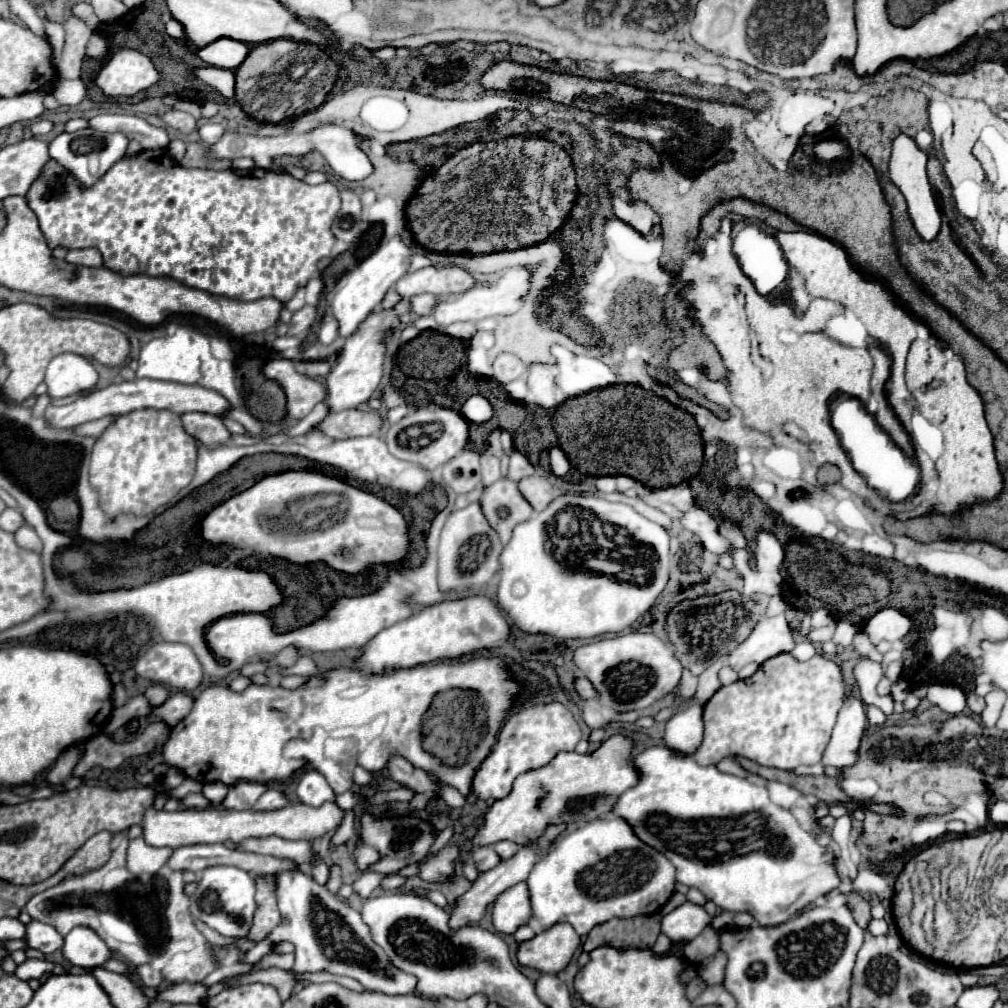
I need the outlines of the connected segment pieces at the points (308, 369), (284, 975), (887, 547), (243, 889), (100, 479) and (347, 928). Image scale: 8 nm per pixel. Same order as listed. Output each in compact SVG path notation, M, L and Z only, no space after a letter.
M318 360L318 362L296 362L296 370L304 376L310 378L322 378L330 372L330 362L326 360Z
M270 968L270 970L260 970L254 974L246 974L240 976L238 980L230 982L230 986L238 986L238 984L252 984L252 982L262 982L262 984L270 984L274 988L278 988L278 994L282 998L282 1002L286 1002L292 994L292 988L296 986L296 980L292 980L292 972L290 970L280 970L280 968Z
M868 534L862 540L862 552L878 556L878 558L892 558L894 554L894 544L878 534Z
M212 866L206 868L198 880L198 888L190 904L190 914L208 924L210 928L214 928L216 932L220 932L222 936L246 936L252 922L252 914L256 910L254 894L254 878L248 872L236 866Z
M138 410L124 414L112 424L98 440L92 452L92 484L100 492L100 504L108 516L118 516L122 512L134 512L136 516L150 516L158 508L170 504L170 500L190 484L196 468L196 438L184 432L180 416L174 412L158 410Z
M282 872L278 878L278 906L282 924L272 930L268 940L292 942L296 946L294 972L330 972L358 980L366 990L402 996L416 994L416 976L402 972L390 964L390 958L370 936L370 928L362 922L360 912L350 908L342 898L328 892L302 872Z

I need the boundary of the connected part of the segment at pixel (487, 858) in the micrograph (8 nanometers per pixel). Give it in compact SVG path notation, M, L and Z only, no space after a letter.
M480 846L472 852L472 860L480 872L486 872L486 870L492 870L494 866L498 866L502 858L490 846Z

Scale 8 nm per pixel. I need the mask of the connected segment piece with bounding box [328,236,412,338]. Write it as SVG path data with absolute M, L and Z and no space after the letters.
M396 236L390 242L381 244L373 254L338 280L336 288L328 296L328 308L338 322L338 336L352 336L358 330L358 326L366 320L366 316L374 312L374 308L381 306L386 292L408 272L410 258L412 250Z

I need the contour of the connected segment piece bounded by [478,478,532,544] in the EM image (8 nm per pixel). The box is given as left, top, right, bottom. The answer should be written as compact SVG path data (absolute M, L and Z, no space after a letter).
M500 478L498 482L486 486L478 502L484 510L488 524L500 536L502 544L508 544L512 530L518 522L524 522L532 516L530 504L520 494L516 482L510 478Z

